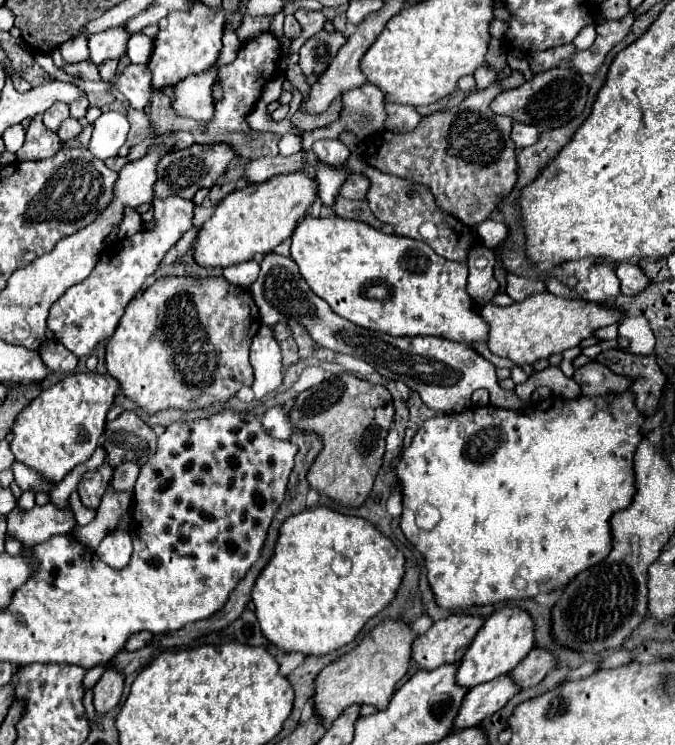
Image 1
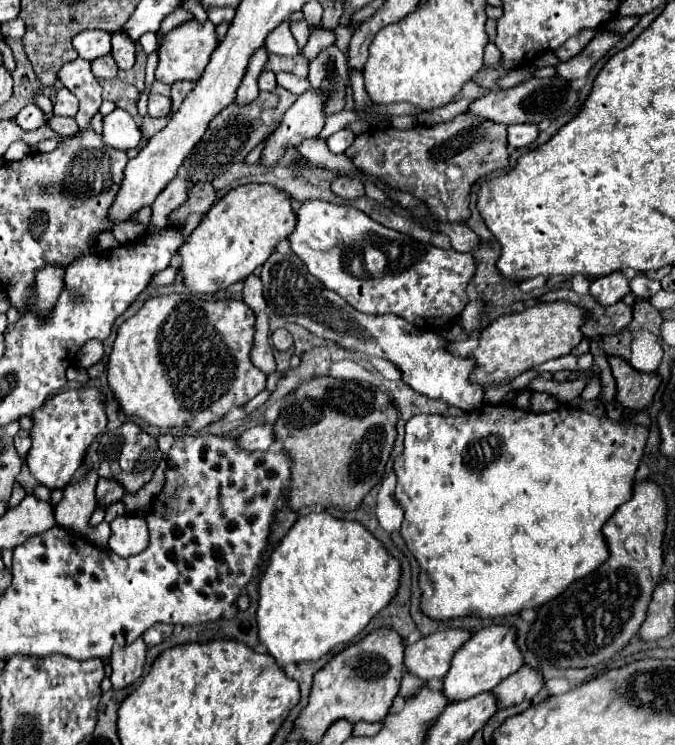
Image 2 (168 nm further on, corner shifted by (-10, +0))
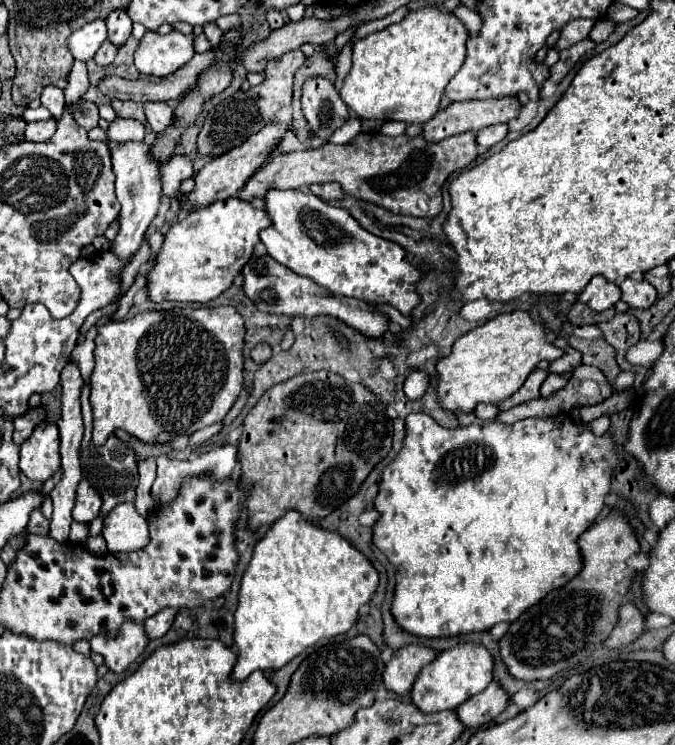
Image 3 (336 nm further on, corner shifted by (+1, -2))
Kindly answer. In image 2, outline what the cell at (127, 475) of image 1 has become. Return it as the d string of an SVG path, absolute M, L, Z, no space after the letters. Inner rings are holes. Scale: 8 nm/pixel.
M98 479L96 485L96 505L100 509L108 509L112 503L120 501L124 497L124 489L120 483L116 481L108 481L108 479Z

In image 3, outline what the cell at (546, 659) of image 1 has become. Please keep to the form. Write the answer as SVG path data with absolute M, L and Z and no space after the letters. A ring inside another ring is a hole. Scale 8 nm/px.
M493 681L485 691L469 697L461 707L457 707L457 717L465 723L465 727L479 727L505 711L509 701L511 695L497 681Z

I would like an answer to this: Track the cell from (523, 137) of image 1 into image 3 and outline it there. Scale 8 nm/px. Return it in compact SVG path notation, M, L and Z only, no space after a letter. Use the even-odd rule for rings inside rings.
M493 125L493 127L485 127L477 133L477 143L481 145L481 149L489 149L493 145L497 145L499 141L503 141L509 133L509 125Z

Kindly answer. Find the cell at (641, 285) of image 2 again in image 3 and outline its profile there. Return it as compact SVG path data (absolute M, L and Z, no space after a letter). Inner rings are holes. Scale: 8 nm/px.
M625 279L621 285L621 299L629 305L629 307L641 307L647 309L655 303L657 299L657 291L653 285L649 285L647 281L633 281L633 279Z

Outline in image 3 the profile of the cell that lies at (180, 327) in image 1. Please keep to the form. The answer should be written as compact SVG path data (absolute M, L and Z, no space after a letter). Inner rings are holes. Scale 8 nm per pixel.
M181 307L181 309L169 309L169 311L147 311L137 313L131 319L125 321L109 321L103 327L99 327L99 335L95 339L95 369L91 373L91 407L93 407L93 443L101 445L107 441L107 437L115 429L123 429L129 435L145 441L145 443L171 443L181 435L193 435L193 431L203 429L207 425L213 425L217 421L223 421L225 415L231 411L235 399L239 397L243 389L243 345L245 345L245 325L243 317L235 311L235 307Z

